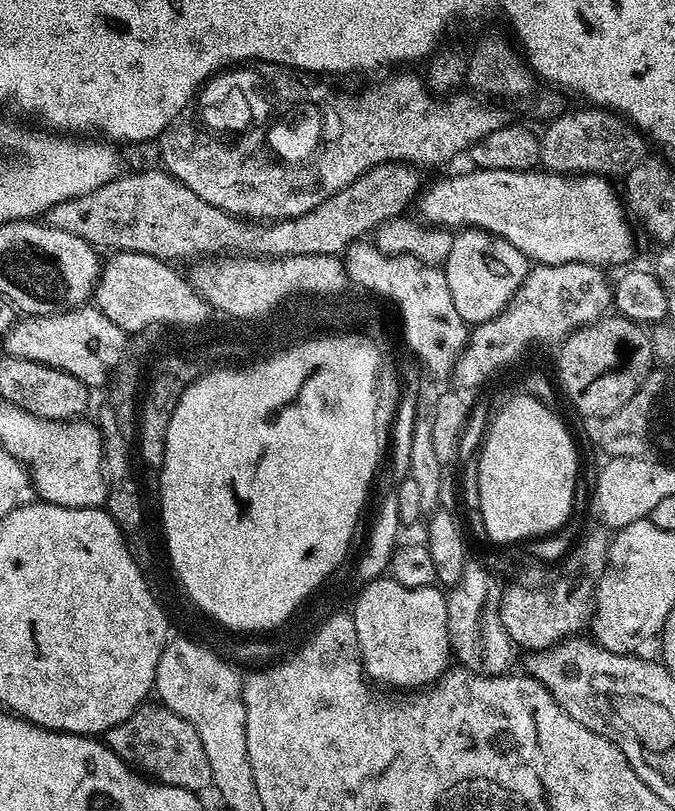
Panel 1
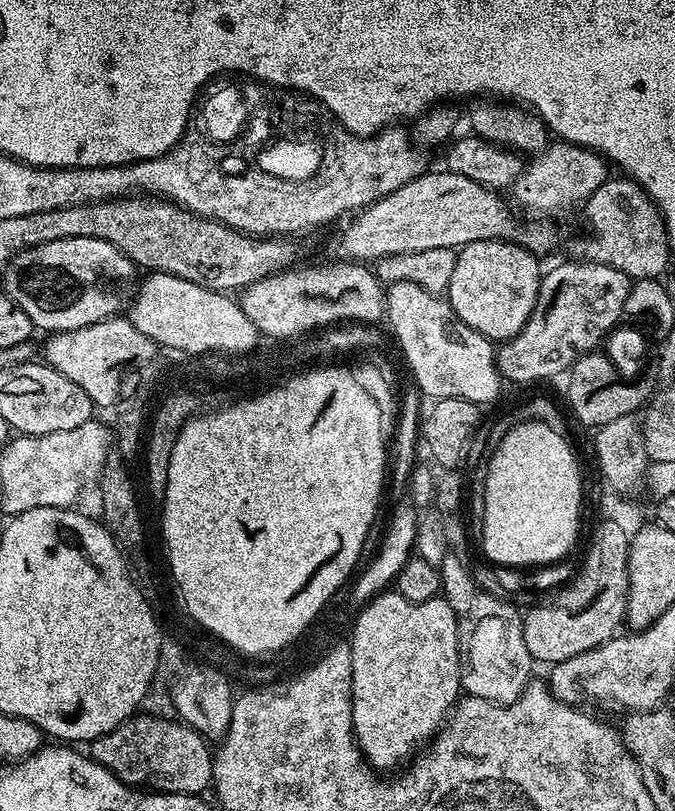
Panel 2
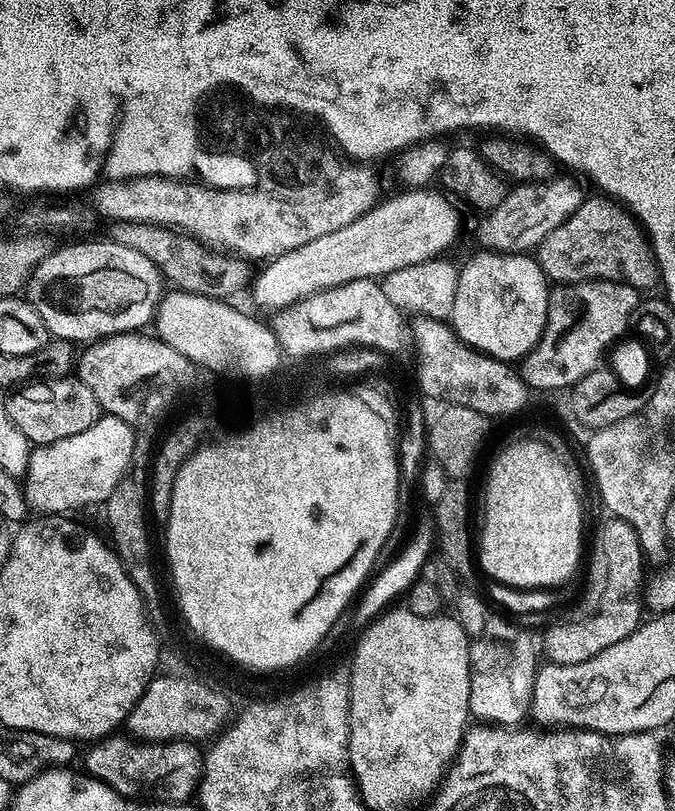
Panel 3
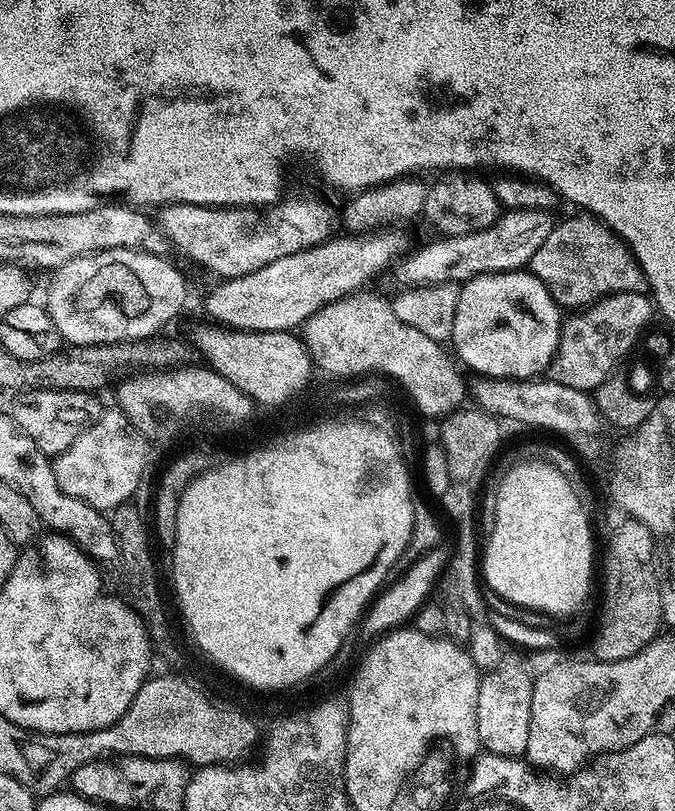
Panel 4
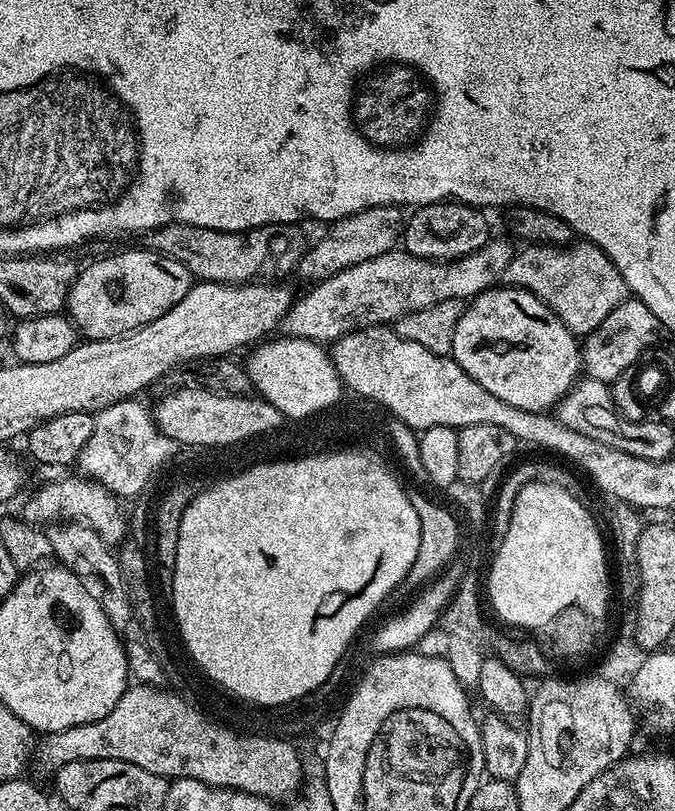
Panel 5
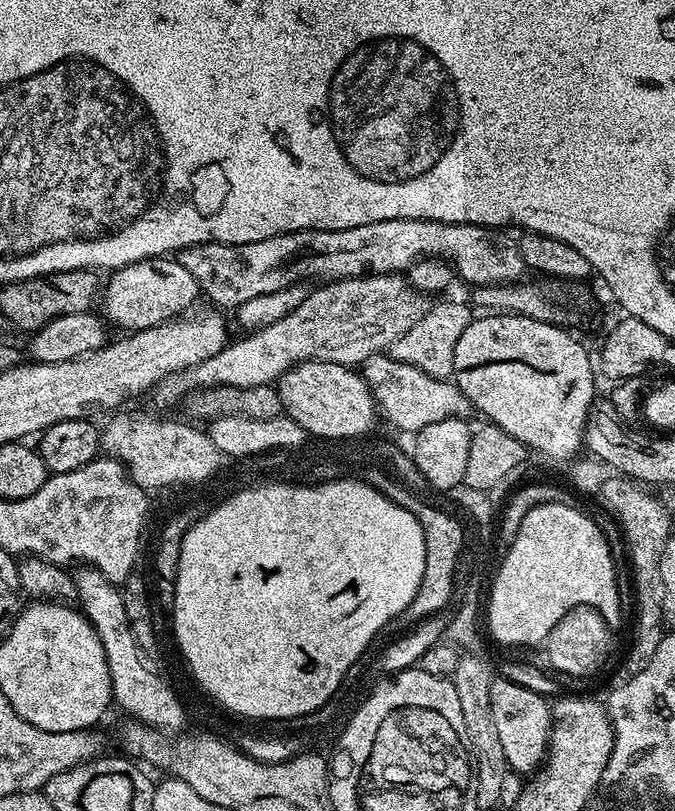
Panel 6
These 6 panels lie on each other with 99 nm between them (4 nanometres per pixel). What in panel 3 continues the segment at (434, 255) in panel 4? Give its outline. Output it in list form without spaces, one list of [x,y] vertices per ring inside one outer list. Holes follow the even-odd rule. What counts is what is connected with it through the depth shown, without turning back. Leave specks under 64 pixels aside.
[[[557,175],[548,183],[517,183],[509,187],[502,202],[498,202],[494,210],[487,212],[481,219],[484,221],[477,226],[476,240],[480,243],[479,247],[490,252],[525,254],[539,248],[542,238],[546,238],[550,230],[562,226],[562,222],[566,222],[566,218],[570,218],[570,214],[574,214],[574,210],[578,210],[578,206],[582,206],[586,199],[586,192],[574,181],[567,180],[572,178],[563,175]]]

